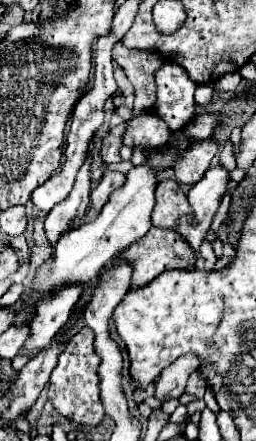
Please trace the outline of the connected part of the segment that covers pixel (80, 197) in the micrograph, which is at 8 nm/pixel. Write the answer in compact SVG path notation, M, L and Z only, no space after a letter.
M87 155L87 161L79 169L71 193L61 203L57 203L45 217L45 231L47 231L47 239L51 245L55 245L59 235L83 217L83 213L89 205L89 193L91 193L89 165L91 165L91 157Z

